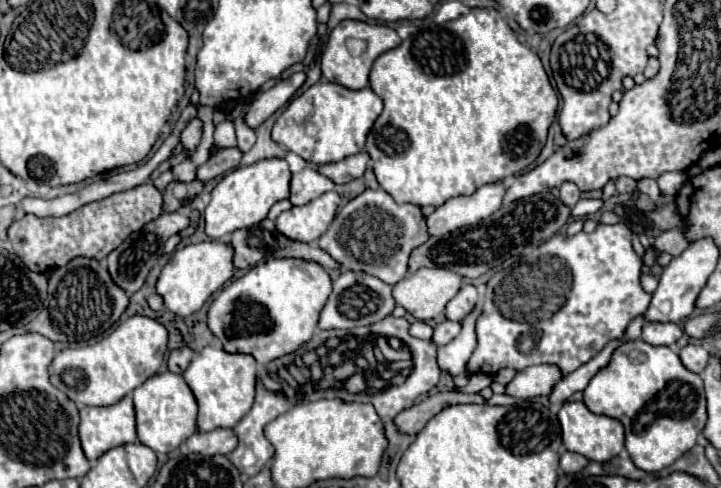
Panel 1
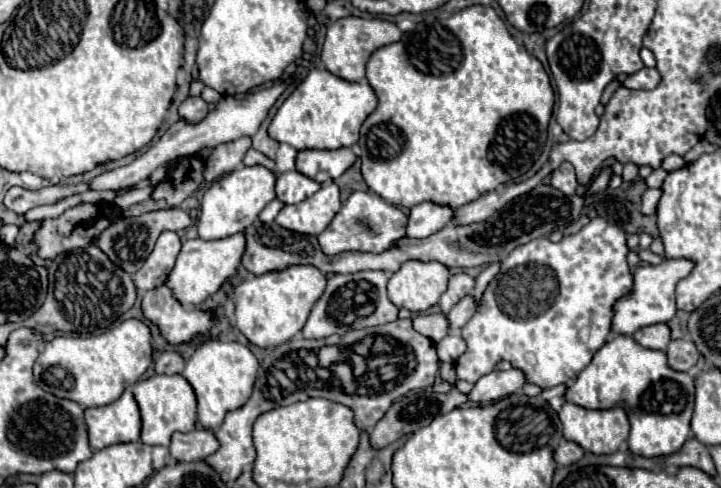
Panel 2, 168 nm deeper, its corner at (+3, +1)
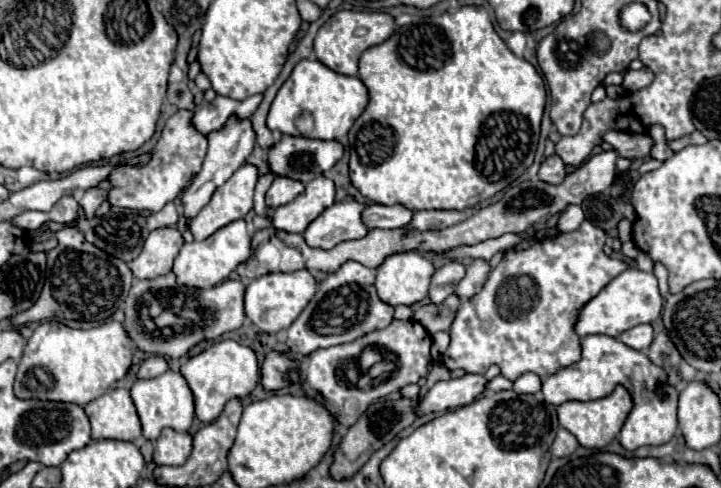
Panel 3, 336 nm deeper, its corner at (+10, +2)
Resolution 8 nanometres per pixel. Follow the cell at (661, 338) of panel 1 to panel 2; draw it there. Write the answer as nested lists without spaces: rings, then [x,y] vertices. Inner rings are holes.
[[[660,323],[660,325],[650,325],[650,327],[644,327],[644,329],[638,329],[634,335],[632,335],[642,347],[646,349],[658,349],[658,351],[664,351],[670,343],[670,329]]]

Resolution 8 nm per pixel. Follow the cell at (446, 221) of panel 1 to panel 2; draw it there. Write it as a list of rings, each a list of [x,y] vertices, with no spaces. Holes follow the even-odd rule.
[[[420,203],[410,209],[408,213],[408,225],[406,225],[406,235],[424,239],[444,225],[448,225],[452,215],[450,207],[442,207],[436,203]]]

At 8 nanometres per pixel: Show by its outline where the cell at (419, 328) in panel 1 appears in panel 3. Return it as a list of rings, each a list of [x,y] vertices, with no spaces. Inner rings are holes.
[[[453,294],[441,304],[427,304],[427,306],[417,308],[413,312],[413,320],[417,320],[433,336],[433,334],[437,334],[441,330],[449,330],[453,318],[455,318],[457,306],[459,306],[459,300]]]

